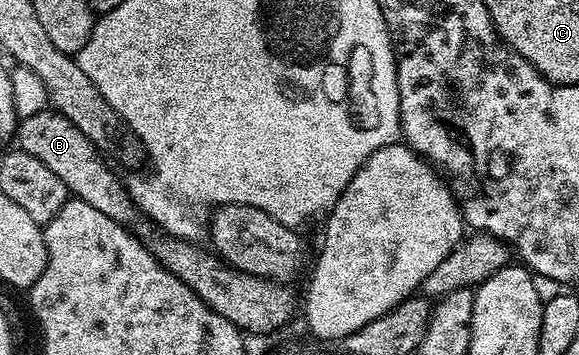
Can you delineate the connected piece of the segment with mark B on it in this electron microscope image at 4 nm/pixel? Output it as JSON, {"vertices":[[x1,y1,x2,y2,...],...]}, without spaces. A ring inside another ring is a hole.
{"vertices":[[44,109,29,117,20,119,17,124,18,150,37,157,48,169,53,169,61,181,65,181,68,192,74,198,93,205,105,217,113,217,113,221,124,225,132,225,133,231,140,240,146,241,152,257,173,277,185,281,213,313,221,313,225,321,229,321,248,336,270,336,271,331,279,331,288,326,296,318,295,295,288,284,276,283,274,279,263,279,249,273,237,271,220,261,214,254,205,252,194,242,186,239,173,239,163,233,155,233,150,239,153,224,150,219,141,217,141,212,127,194,127,188,113,172,107,168,107,163,99,148,93,146,89,137,73,125,63,115,54,109]]}

